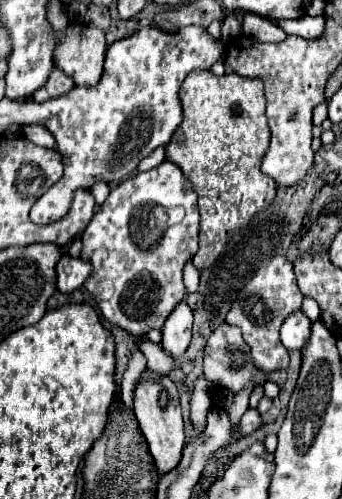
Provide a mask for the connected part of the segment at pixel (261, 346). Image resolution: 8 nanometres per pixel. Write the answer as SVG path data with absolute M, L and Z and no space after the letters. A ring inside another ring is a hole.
M275 256L273 260L269 260L267 266L259 268L255 276L245 284L245 288L241 288L241 292L237 294L233 308L227 314L227 324L241 328L245 342L251 346L255 364L265 372L287 370L289 352L281 344L279 328L289 314L301 310L301 302L303 294L299 292L293 264L283 256Z

